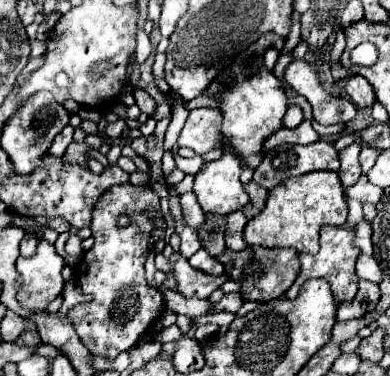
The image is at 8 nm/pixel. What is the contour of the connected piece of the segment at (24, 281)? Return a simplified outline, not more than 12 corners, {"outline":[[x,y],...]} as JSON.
{"outline":[[45,239],[17,259],[17,299],[43,311],[63,291],[63,257]]}

